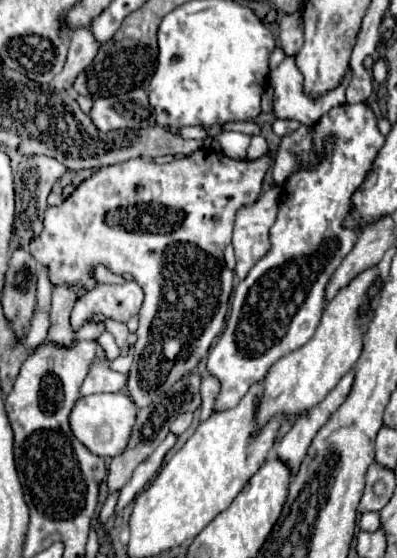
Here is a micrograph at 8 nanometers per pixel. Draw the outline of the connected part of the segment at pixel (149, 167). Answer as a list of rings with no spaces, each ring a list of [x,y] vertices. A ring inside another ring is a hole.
[[[207,148],[169,164],[155,164],[147,162],[145,158],[135,158],[123,164],[101,168],[91,178],[83,180],[61,206],[47,208],[45,228],[29,244],[29,252],[47,268],[53,286],[77,286],[89,292],[97,286],[97,280],[91,276],[91,272],[103,264],[111,272],[131,272],[135,282],[145,292],[145,300],[138,314],[134,361],[127,379],[129,394],[139,408],[151,404],[161,392],[167,392],[181,376],[191,372],[207,354],[215,336],[221,332],[233,290],[233,272],[223,262],[223,250],[231,242],[235,212],[239,212],[243,204],[253,204],[259,198],[261,182],[269,164],[269,154],[249,162],[231,160],[223,152],[217,154]],[[169,294],[175,294],[171,298],[181,298],[185,294],[185,312],[157,316],[159,304],[163,304],[163,298]]]

